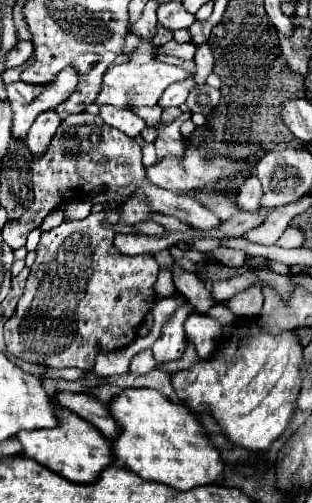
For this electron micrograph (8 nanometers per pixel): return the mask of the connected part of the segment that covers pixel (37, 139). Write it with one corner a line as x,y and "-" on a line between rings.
54,110
38,116
34,126
30,128
30,136
26,138
26,146
30,148
34,158
42,158
46,154
50,140
54,138
58,126
60,126
60,120
58,120
58,114

